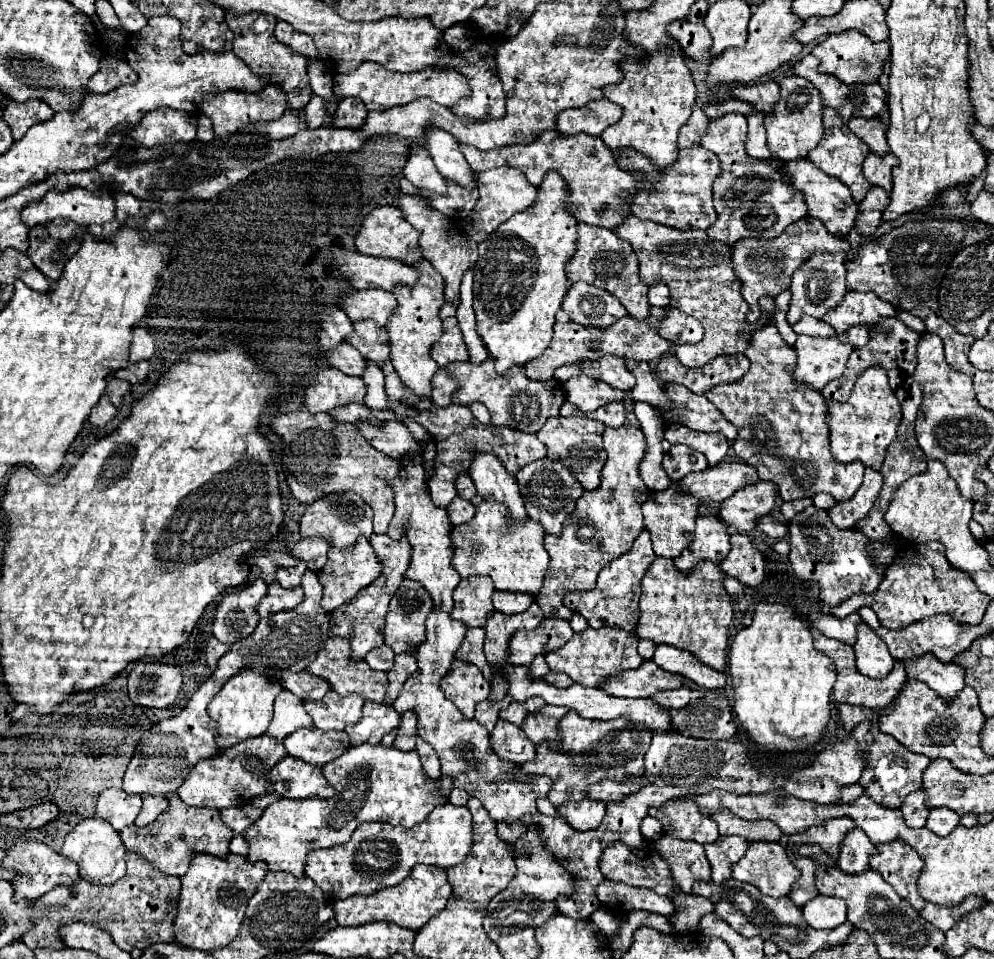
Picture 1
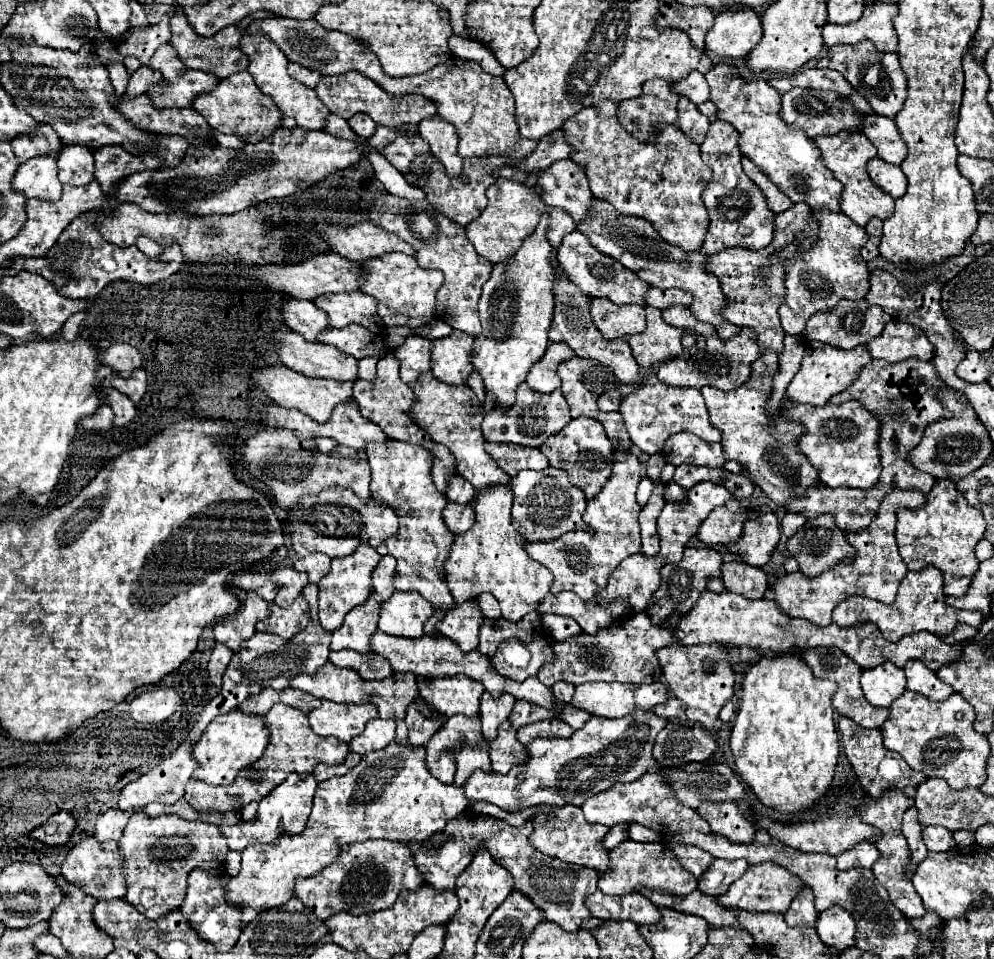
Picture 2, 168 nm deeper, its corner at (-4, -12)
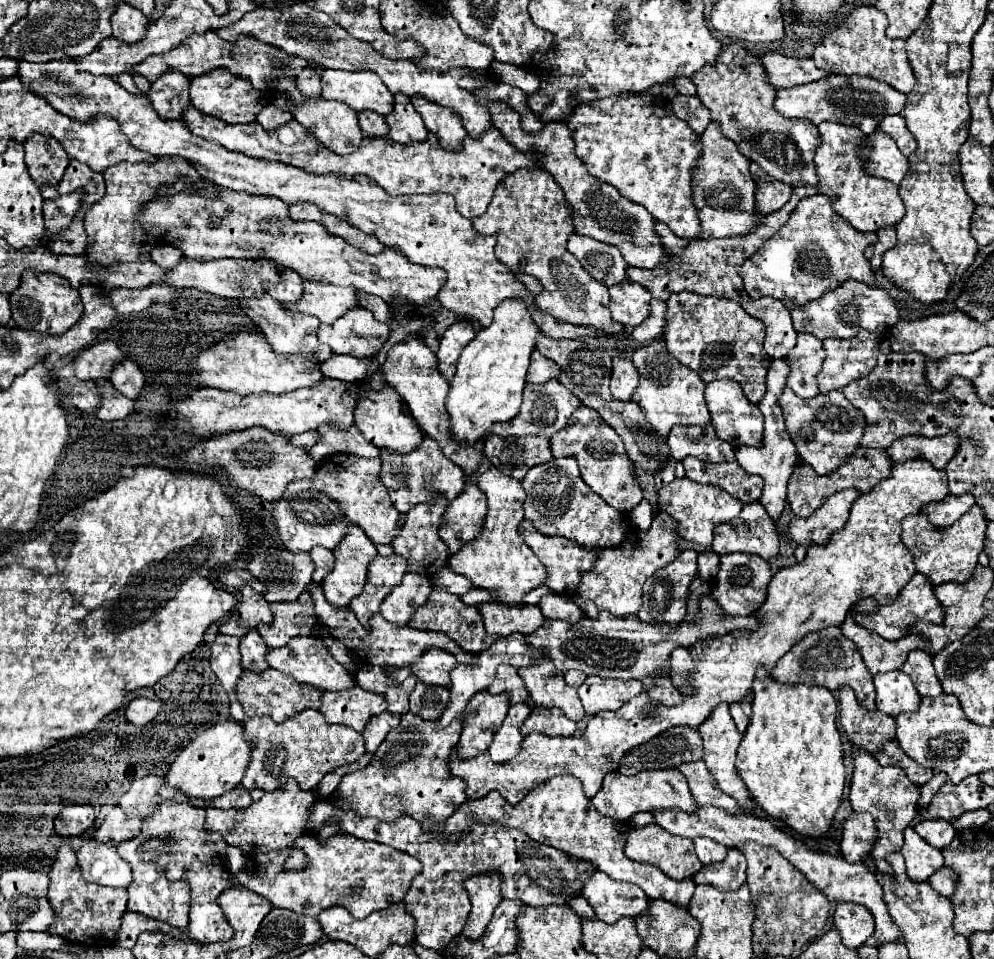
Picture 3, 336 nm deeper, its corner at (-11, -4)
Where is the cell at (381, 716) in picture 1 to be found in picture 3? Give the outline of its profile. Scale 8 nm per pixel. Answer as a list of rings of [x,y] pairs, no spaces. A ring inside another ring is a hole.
[[[384,711],[380,715],[374,715],[368,721],[366,729],[362,731],[362,737],[366,741],[366,751],[374,753],[378,749],[378,745],[384,741],[384,737],[388,735],[388,731],[394,729],[394,727],[398,727],[398,723],[400,723],[400,717],[388,713],[388,711]]]

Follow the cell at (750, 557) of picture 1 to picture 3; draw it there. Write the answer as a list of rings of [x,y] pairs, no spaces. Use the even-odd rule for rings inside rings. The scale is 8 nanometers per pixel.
[[[728,553],[720,557],[720,571],[716,575],[712,593],[716,601],[720,601],[722,609],[730,615],[750,615],[758,611],[760,605],[766,601],[766,589],[772,579],[770,565],[762,557],[746,555],[746,553]]]

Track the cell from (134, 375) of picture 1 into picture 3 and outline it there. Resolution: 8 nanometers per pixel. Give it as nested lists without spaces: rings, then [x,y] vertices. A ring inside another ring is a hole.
[[[126,359],[126,361],[122,361],[122,365],[114,367],[114,373],[112,373],[110,381],[128,399],[138,399],[138,395],[144,387],[144,373],[134,361]]]

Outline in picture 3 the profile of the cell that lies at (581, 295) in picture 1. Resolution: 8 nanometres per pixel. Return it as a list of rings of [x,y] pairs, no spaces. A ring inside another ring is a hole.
[[[622,283],[622,285],[614,285],[610,287],[610,311],[612,311],[612,319],[622,323],[624,327],[636,327],[640,325],[650,313],[648,313],[648,305],[650,305],[652,295],[638,283]]]

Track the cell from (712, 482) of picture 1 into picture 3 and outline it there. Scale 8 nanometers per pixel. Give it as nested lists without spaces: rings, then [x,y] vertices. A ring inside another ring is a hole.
[[[660,511],[648,531],[638,531],[632,539],[626,541],[626,545],[600,551],[594,569],[582,577],[582,585],[578,587],[580,595],[592,599],[600,611],[610,611],[618,617],[636,615],[642,607],[642,587],[646,579],[680,555],[676,545],[678,541],[680,535],[676,531],[676,521],[666,511]]]

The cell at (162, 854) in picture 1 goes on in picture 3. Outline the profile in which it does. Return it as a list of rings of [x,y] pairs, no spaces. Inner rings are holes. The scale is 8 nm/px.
[[[164,801],[156,805],[156,809],[144,819],[142,831],[138,837],[126,839],[118,843],[118,855],[130,863],[132,867],[132,885],[128,891],[128,909],[136,913],[144,913],[156,921],[170,923],[174,927],[188,925],[188,909],[190,909],[190,885],[180,881],[170,881],[166,877],[166,865],[170,861],[182,863],[184,869],[190,869],[194,861],[226,865],[226,847],[228,843],[220,833],[212,833],[204,827],[206,809],[194,807],[188,803]]]

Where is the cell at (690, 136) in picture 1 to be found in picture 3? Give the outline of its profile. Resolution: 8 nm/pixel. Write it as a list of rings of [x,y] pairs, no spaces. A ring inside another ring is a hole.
[[[678,95],[672,99],[672,109],[676,117],[682,117],[698,135],[708,127],[710,119],[710,109],[702,105],[698,97],[688,97],[688,95]]]

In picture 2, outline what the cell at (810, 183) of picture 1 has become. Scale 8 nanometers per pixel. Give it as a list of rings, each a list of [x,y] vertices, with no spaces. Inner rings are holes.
[[[717,63],[705,75],[711,87],[711,101],[717,107],[717,119],[723,119],[739,133],[739,149],[751,159],[793,203],[805,201],[811,209],[827,207],[839,211],[839,199],[843,185],[827,171],[821,161],[819,147],[809,139],[803,129],[789,127],[779,117],[781,95],[763,79],[745,81],[739,77],[737,67],[729,63]]]

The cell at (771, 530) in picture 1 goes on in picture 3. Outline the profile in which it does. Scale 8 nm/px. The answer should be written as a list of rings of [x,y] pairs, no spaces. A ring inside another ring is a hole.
[[[758,501],[746,503],[742,507],[742,513],[734,521],[728,521],[726,525],[718,525],[718,529],[714,529],[712,549],[718,555],[748,553],[748,555],[758,555],[758,557],[770,561],[770,559],[774,559],[778,555],[778,547],[780,547],[778,527],[776,527],[774,519],[766,513],[766,509],[762,509],[762,505]]]

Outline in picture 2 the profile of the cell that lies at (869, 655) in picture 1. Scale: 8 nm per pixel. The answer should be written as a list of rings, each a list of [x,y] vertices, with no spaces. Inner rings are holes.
[[[889,661],[867,669],[861,675],[861,687],[865,693],[865,699],[875,707],[891,707],[891,703],[903,695],[907,689],[907,679],[903,669],[897,665],[891,665]]]

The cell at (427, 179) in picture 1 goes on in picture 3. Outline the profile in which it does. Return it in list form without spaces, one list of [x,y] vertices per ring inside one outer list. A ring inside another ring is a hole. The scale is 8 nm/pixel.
[[[396,95],[394,101],[394,113],[386,115],[386,123],[390,127],[388,139],[394,143],[408,143],[408,141],[424,141],[428,135],[428,129],[422,123],[422,117],[418,117],[416,109],[412,107],[410,97]]]

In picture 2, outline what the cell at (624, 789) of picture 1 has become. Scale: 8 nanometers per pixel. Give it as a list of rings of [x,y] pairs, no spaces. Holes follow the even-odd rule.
[[[645,773],[637,781],[611,785],[609,789],[589,797],[583,803],[581,809],[585,813],[585,819],[589,823],[601,823],[607,827],[615,827],[619,823],[641,823],[645,827],[655,829],[659,835],[673,835],[677,831],[689,831],[689,829],[697,829],[701,833],[711,833],[707,821],[703,821],[695,813],[695,809],[681,805],[673,795],[671,785],[663,783],[662,779],[665,777],[661,773]]]

